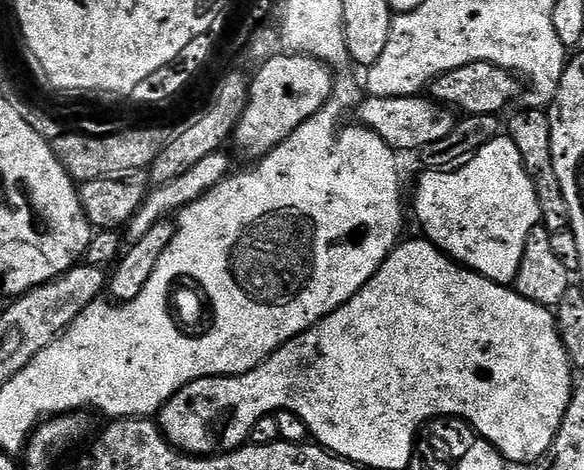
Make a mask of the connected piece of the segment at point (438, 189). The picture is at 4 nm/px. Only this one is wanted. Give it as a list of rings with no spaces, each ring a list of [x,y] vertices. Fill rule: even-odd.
[[[499,137],[488,141],[488,145],[466,163],[453,169],[426,169],[421,173],[414,187],[414,215],[422,226],[421,234],[466,270],[494,283],[513,284],[520,269],[520,257],[524,257],[528,233],[539,226],[542,217],[536,189],[524,169],[520,149],[516,149],[510,138]]]

